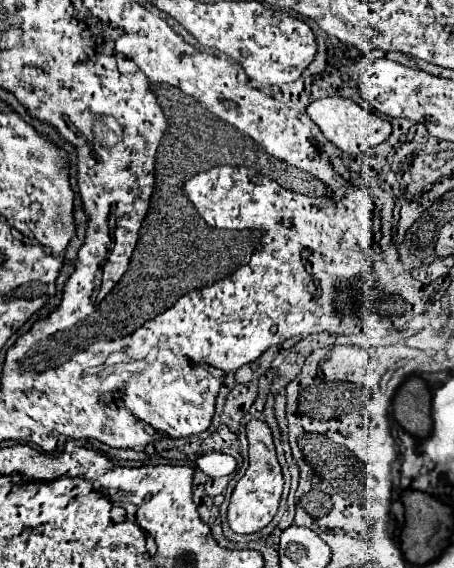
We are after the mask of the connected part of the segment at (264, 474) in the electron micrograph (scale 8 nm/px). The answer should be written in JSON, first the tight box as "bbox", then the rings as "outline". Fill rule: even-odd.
{"bbox":[228,420,284,534],"outline":[[[250,420],[246,424],[246,436],[248,436],[248,462],[250,462],[250,466],[246,468],[244,476],[236,482],[234,492],[230,496],[230,506],[228,506],[228,524],[236,534],[260,532],[274,518],[274,514],[278,510],[280,496],[282,496],[282,484],[284,484],[282,470],[280,470],[280,464],[278,464],[278,458],[274,452],[274,444],[272,444],[272,432],[270,432],[268,424],[264,420]]]}

